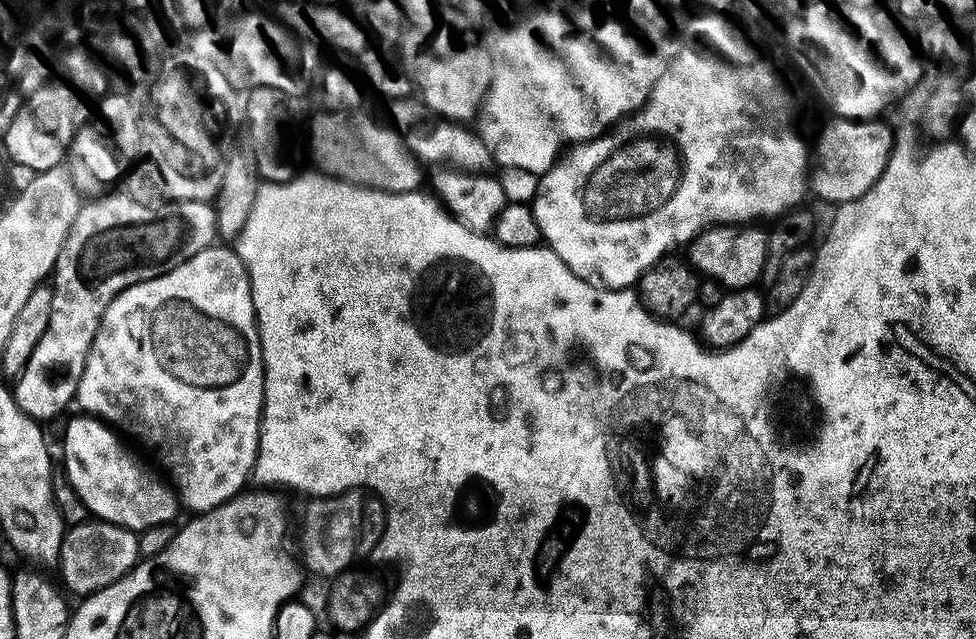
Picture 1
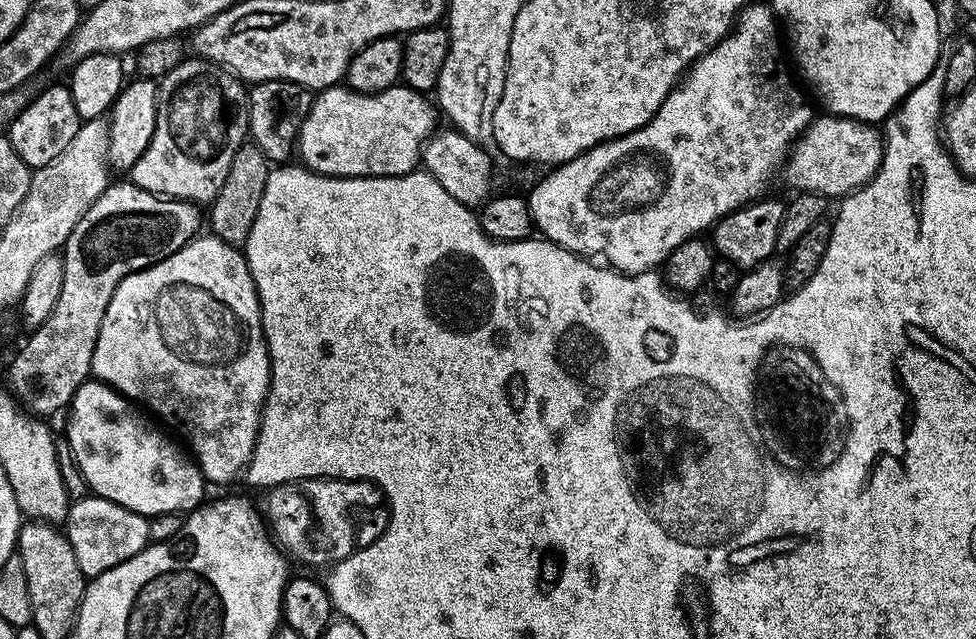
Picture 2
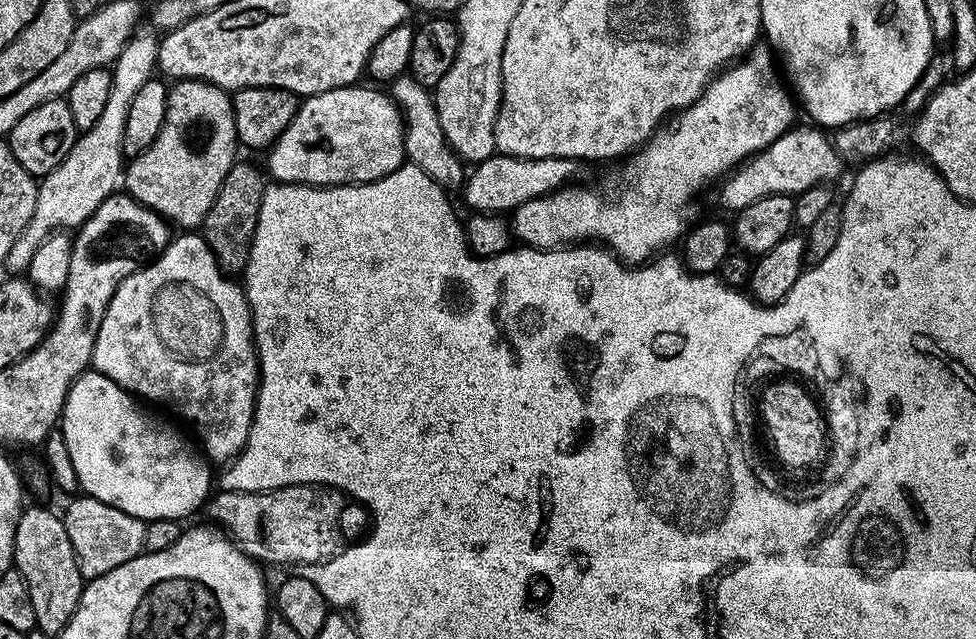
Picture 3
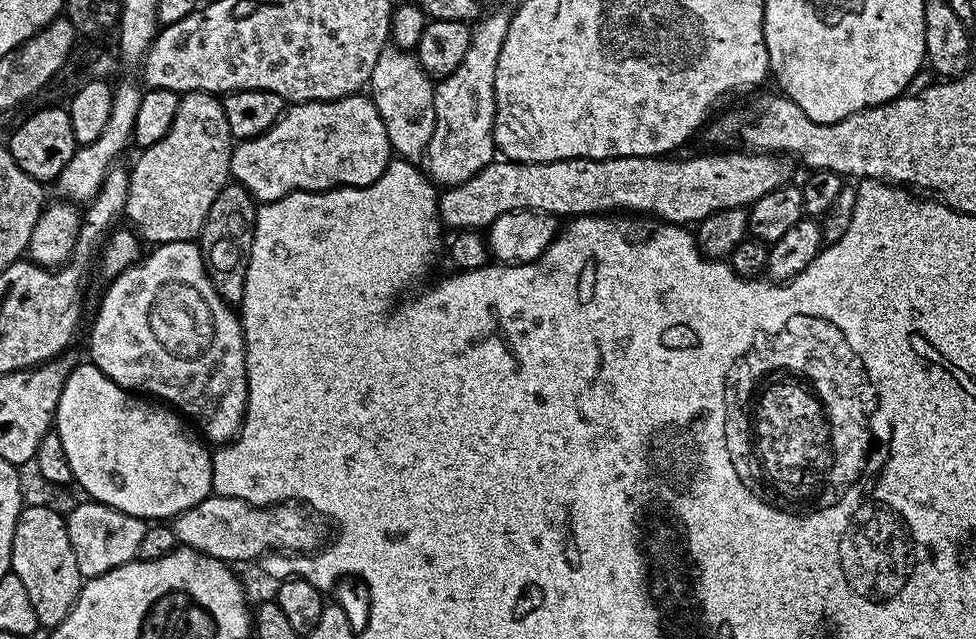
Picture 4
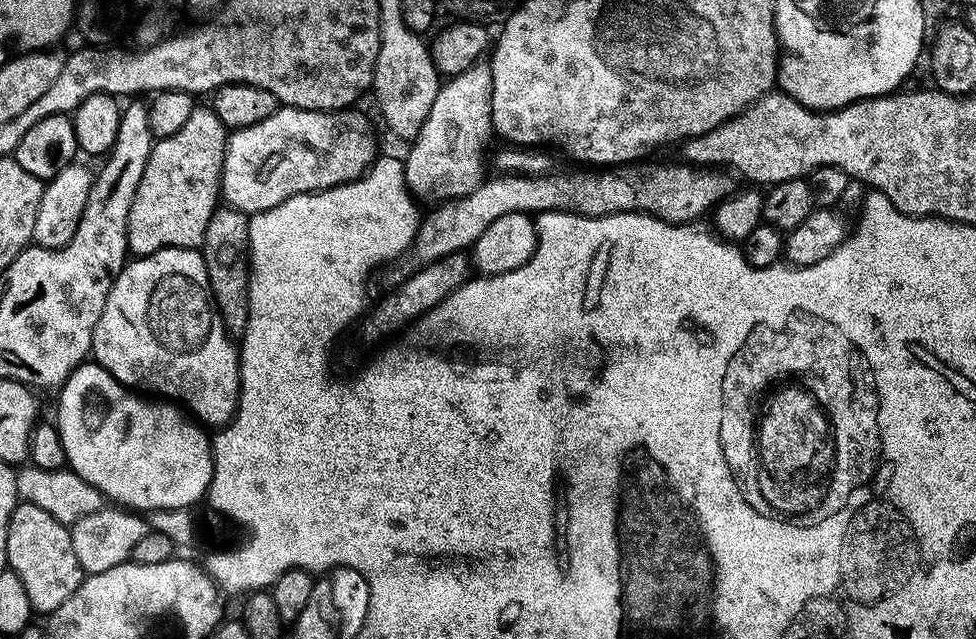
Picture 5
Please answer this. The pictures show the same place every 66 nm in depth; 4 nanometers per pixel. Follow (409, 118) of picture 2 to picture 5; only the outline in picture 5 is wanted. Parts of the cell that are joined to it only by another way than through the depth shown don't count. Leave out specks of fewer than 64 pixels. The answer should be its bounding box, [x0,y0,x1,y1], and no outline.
[220,106,378,214]

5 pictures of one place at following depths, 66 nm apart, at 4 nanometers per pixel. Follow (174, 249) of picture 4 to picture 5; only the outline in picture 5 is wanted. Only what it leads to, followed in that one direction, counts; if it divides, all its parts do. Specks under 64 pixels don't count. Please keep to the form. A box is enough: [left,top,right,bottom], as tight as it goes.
[91,248,240,430]

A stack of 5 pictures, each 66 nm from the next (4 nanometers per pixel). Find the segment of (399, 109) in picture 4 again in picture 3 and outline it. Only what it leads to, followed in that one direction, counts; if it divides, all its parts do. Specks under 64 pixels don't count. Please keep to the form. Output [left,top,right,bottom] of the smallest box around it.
[390,74,466,190]

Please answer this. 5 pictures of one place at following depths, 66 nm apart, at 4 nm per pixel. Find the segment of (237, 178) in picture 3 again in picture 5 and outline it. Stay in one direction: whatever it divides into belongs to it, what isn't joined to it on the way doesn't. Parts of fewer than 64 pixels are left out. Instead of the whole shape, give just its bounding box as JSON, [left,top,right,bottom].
[202,206,250,337]

